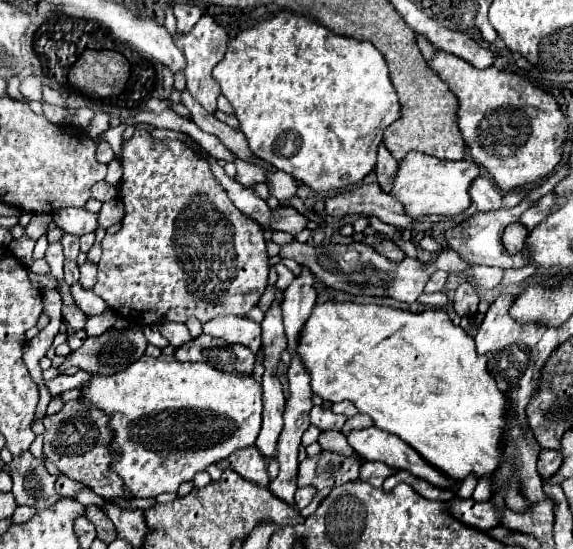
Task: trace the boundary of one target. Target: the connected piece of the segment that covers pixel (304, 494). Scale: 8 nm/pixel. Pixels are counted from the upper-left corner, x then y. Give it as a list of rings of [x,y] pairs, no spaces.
[[[303,487],[303,489],[297,489],[297,493],[295,493],[295,503],[297,503],[297,509],[303,509],[303,507],[307,507],[309,503],[311,503],[311,499],[313,499],[313,495],[317,493],[317,489],[313,489],[313,487]]]

